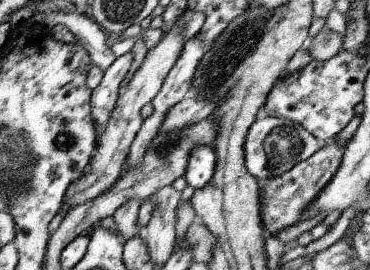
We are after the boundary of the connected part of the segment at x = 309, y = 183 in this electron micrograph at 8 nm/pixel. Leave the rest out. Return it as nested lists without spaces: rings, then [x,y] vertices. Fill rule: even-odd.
[[[331,139],[329,142],[325,142],[325,145],[322,145],[322,148],[307,160],[299,162],[281,176],[267,180],[260,198],[260,218],[262,225],[265,226],[265,230],[269,234],[273,234],[275,237],[275,234],[281,232],[283,228],[301,221],[299,216],[305,212],[307,204],[319,196],[319,192],[327,186],[335,172],[339,170],[347,144],[349,141],[341,147],[336,140]]]

